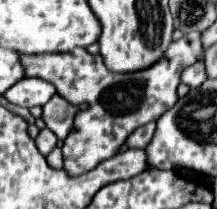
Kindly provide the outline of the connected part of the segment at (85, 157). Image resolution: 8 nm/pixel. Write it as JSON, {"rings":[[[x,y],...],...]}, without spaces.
{"rings":[[[186,33],[182,39],[172,41],[168,51],[150,67],[136,73],[112,73],[106,69],[100,55],[88,53],[84,47],[76,47],[68,53],[50,55],[22,55],[20,63],[26,77],[40,77],[56,87],[70,105],[78,107],[74,127],[64,139],[64,169],[70,175],[90,171],[100,161],[116,155],[126,137],[140,125],[158,121],[176,101],[176,87],[180,85],[180,73],[184,67],[196,63],[200,55],[200,33]]]}

